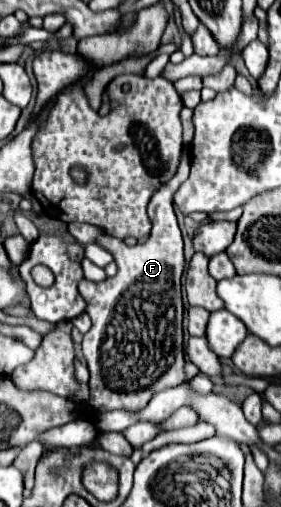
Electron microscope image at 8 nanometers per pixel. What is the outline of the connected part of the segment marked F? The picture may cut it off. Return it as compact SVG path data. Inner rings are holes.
M187 145L181 151L179 169L169 183L165 183L155 195L152 196L147 214L151 221L151 232L145 243L137 243L133 247L125 245L121 239L113 239L101 227L85 225L85 223L69 223L69 233L79 243L99 243L101 247L109 249L117 263L117 275L109 277L101 283L93 283L89 279L79 281L79 293L85 299L87 307L85 313L91 317L93 327L83 337L83 355L91 373L89 379L89 407L95 413L105 413L113 409L123 411L141 411L153 393L173 387L185 381L185 351L183 351L183 303L181 303L181 273L185 267L183 259L183 239L177 225L177 217L173 211L173 195L179 185L189 177L189 149Z

